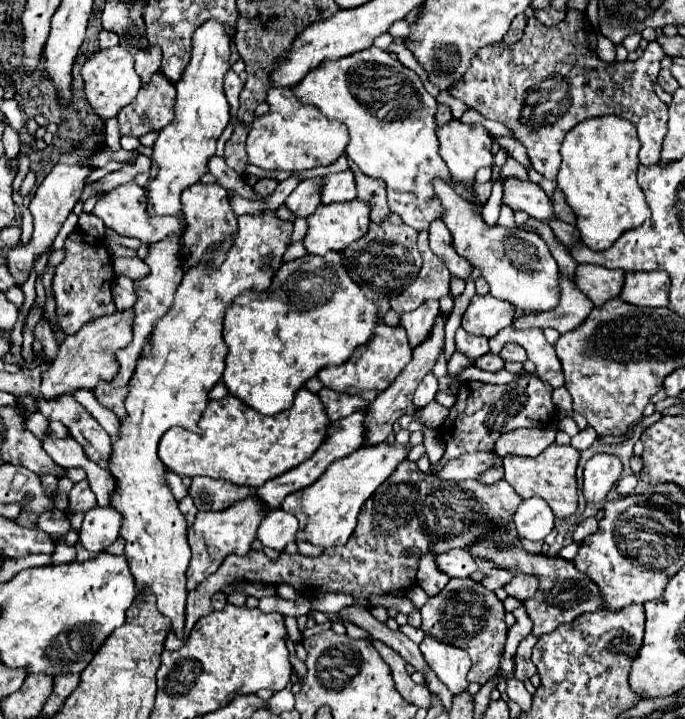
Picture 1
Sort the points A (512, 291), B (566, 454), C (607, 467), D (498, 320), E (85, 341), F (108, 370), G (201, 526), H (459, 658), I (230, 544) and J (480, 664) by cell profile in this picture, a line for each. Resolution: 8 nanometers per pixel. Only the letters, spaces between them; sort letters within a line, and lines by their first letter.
A
B
C
D
E F
G I
H
J

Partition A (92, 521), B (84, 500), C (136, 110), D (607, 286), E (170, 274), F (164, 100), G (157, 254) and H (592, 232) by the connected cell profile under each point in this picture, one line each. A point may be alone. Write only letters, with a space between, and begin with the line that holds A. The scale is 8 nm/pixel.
A
B
C F
D
E G
H

